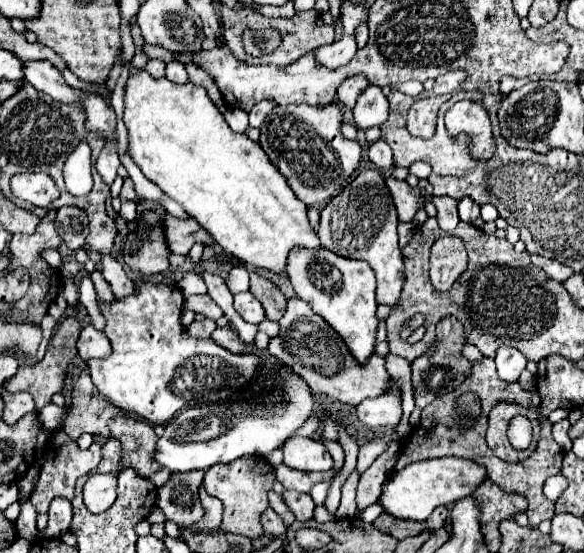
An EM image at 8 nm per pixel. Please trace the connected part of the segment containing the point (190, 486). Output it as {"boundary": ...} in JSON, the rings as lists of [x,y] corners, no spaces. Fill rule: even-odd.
{"boundary":[[[205,471],[195,473],[173,473],[173,477],[159,487],[157,507],[163,511],[167,521],[187,529],[199,523],[205,515],[199,501],[199,483]]]}

